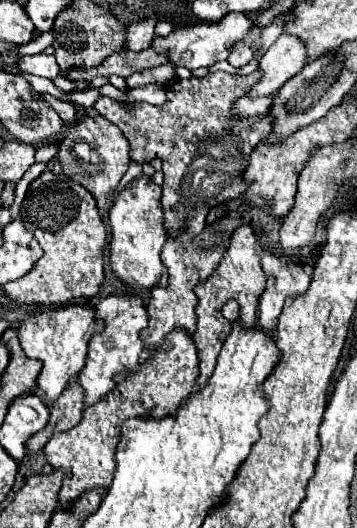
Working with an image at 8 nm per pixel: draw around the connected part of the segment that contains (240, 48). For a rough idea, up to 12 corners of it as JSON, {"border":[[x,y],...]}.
{"border":[[235,42],[229,50],[229,64],[245,66],[253,58],[245,42]]}

